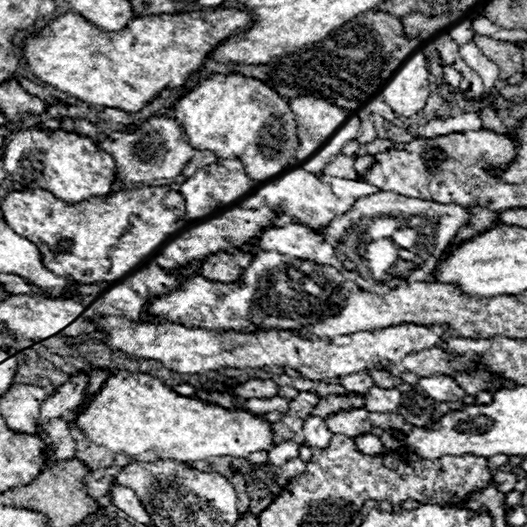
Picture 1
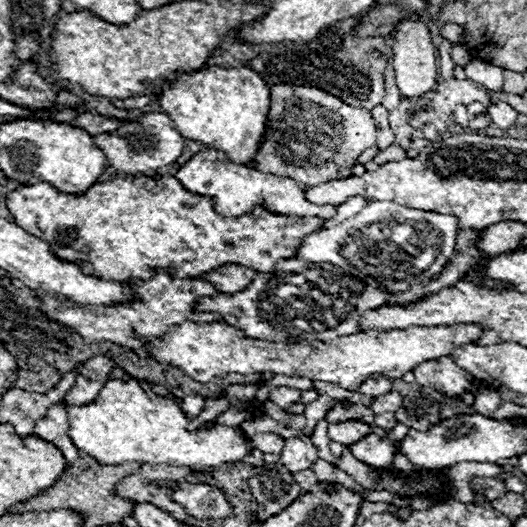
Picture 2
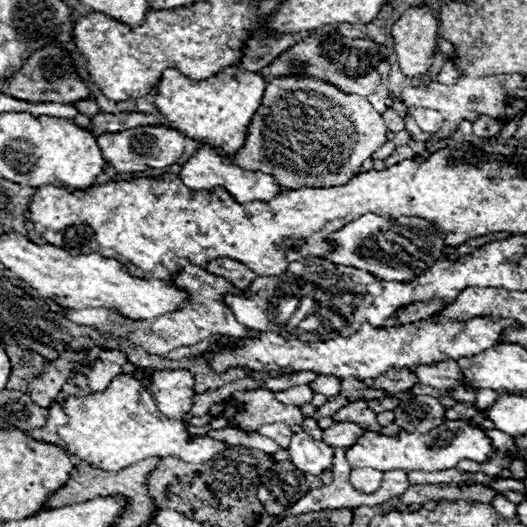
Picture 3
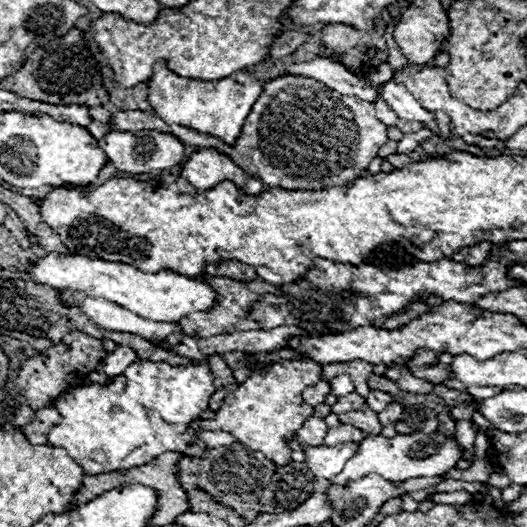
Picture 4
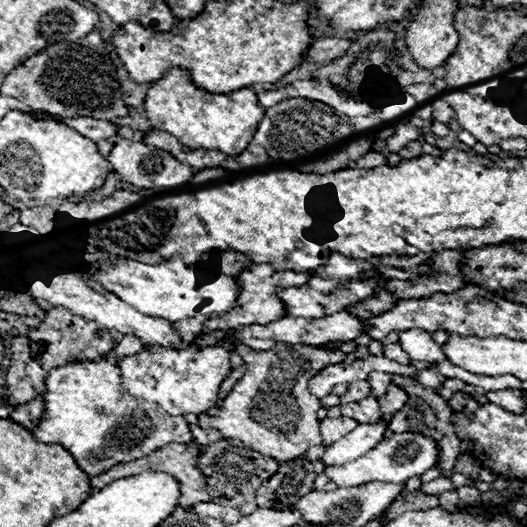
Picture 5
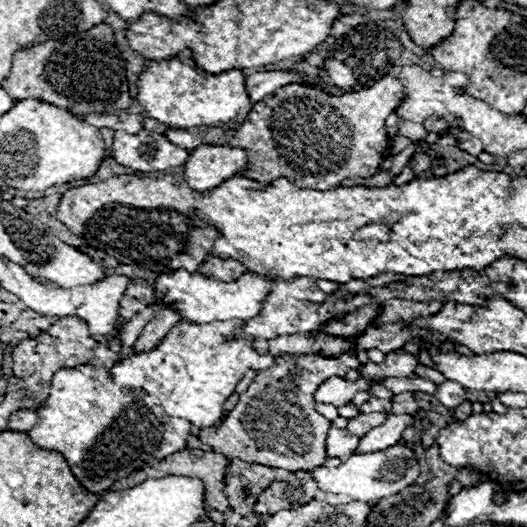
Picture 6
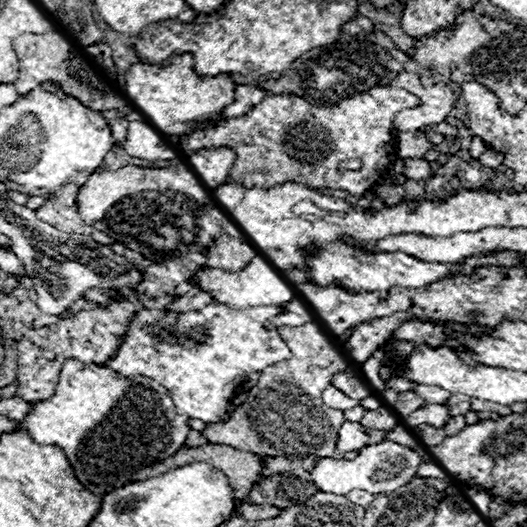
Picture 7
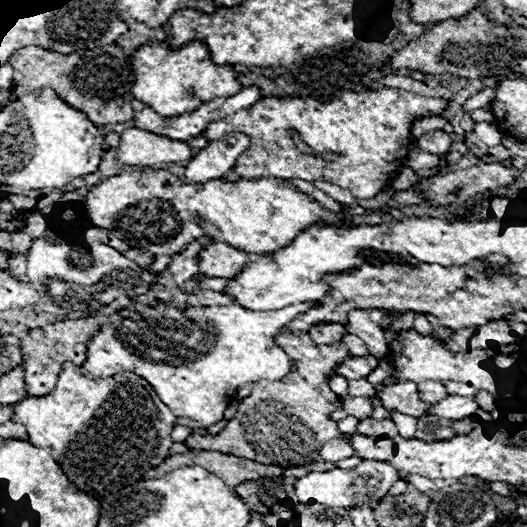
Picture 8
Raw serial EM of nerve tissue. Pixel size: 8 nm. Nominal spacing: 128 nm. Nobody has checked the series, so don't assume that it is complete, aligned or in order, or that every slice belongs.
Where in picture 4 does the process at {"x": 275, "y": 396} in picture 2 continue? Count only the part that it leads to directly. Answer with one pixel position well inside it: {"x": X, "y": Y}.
{"x": 316, "y": 395}

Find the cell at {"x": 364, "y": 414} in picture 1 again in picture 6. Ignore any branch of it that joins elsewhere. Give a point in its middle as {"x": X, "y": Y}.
{"x": 340, "y": 445}

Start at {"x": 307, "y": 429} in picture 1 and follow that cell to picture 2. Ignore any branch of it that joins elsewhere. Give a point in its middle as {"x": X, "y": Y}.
{"x": 331, "y": 452}

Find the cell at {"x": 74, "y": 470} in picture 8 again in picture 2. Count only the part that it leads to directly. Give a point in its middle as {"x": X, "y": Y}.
{"x": 123, "y": 427}

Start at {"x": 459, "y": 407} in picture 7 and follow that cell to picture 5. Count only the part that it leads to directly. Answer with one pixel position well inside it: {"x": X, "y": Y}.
{"x": 432, "y": 378}

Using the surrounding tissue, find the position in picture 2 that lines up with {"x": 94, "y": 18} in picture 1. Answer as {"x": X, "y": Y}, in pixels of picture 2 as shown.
{"x": 91, "y": 14}

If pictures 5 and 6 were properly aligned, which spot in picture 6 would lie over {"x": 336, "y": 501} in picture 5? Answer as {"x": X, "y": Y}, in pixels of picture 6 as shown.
{"x": 338, "y": 508}

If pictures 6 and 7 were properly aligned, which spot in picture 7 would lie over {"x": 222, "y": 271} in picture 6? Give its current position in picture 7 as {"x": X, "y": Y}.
{"x": 232, "y": 262}

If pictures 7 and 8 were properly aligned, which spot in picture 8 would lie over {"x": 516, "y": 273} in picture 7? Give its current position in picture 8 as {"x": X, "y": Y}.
{"x": 523, "y": 267}

